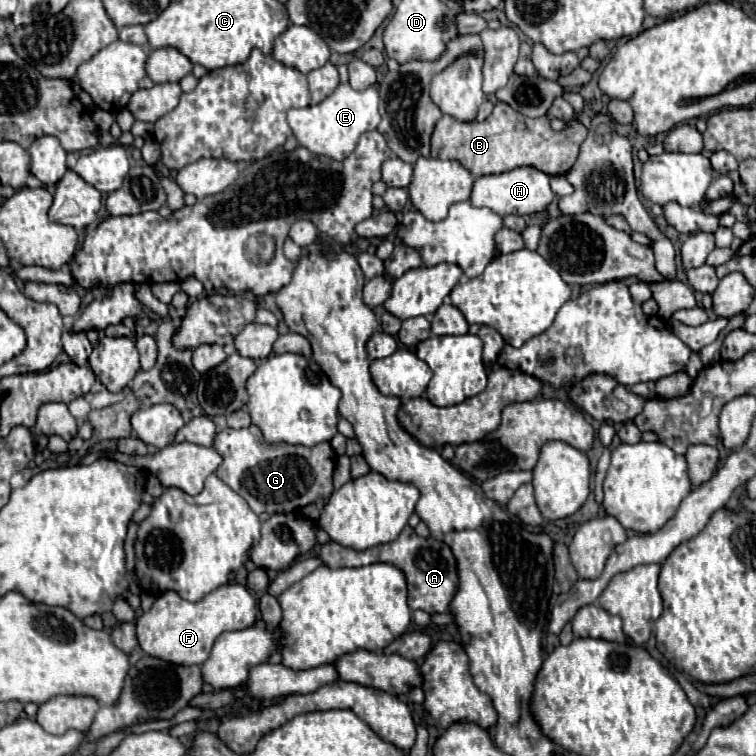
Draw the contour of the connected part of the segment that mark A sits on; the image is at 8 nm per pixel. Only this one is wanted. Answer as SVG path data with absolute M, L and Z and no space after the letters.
M410 525L404 527L404 531L400 533L400 537L396 541L384 543L380 547L372 547L368 551L354 551L354 549L338 545L334 541L328 541L320 547L316 557L324 565L328 563L328 567L332 567L332 569L342 567L342 563L344 563L344 567L358 567L358 565L370 565L374 561L390 563L390 565L398 567L408 577L408 605L410 605L410 609L412 611L422 609L430 615L450 611L450 601L456 595L456 587L458 587L456 559L454 559L450 547L442 541L432 539L432 537L426 537L426 539L418 537Z

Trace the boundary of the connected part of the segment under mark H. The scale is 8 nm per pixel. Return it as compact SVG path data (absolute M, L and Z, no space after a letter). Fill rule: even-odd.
M516 167L506 173L478 177L474 181L472 195L470 195L470 203L474 207L488 207L488 209L496 211L500 217L506 217L510 213L512 215L530 215L530 213L544 211L552 203L552 199L554 199L554 193L550 189L550 177L534 167Z

